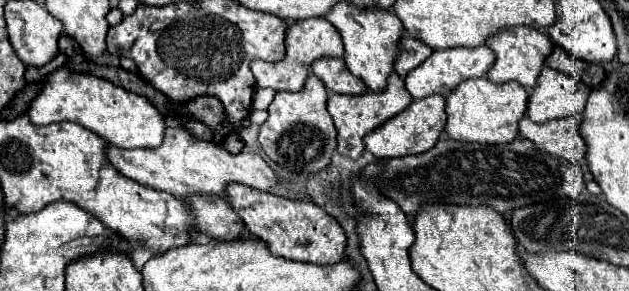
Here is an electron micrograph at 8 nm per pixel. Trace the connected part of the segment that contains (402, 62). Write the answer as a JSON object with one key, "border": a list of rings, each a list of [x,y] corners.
{"border":[[[403,37],[401,39],[401,53],[395,63],[395,73],[401,79],[405,79],[407,73],[411,69],[415,69],[417,65],[421,65],[431,53],[433,53],[433,49],[429,45],[425,45],[423,41],[419,41],[415,37]]]}

